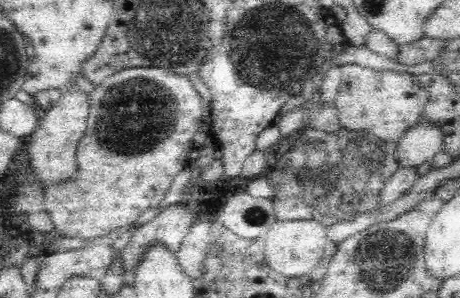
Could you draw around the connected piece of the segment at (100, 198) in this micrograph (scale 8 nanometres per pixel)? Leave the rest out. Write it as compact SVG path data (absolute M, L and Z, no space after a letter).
M129 68L112 73L105 81L96 85L88 96L88 116L86 119L85 131L77 147L77 159L79 165L78 181L73 184L56 185L44 193L44 210L49 212L51 222L59 231L68 237L80 238L83 240L93 240L112 233L116 229L121 229L125 225L132 225L139 219L145 211L156 208L160 202L169 194L169 187L175 177L182 169L189 165L193 159L194 148L192 144L193 135L200 131L199 123L205 109L202 106L202 99L193 84L187 77L179 77L170 70L159 68Z

